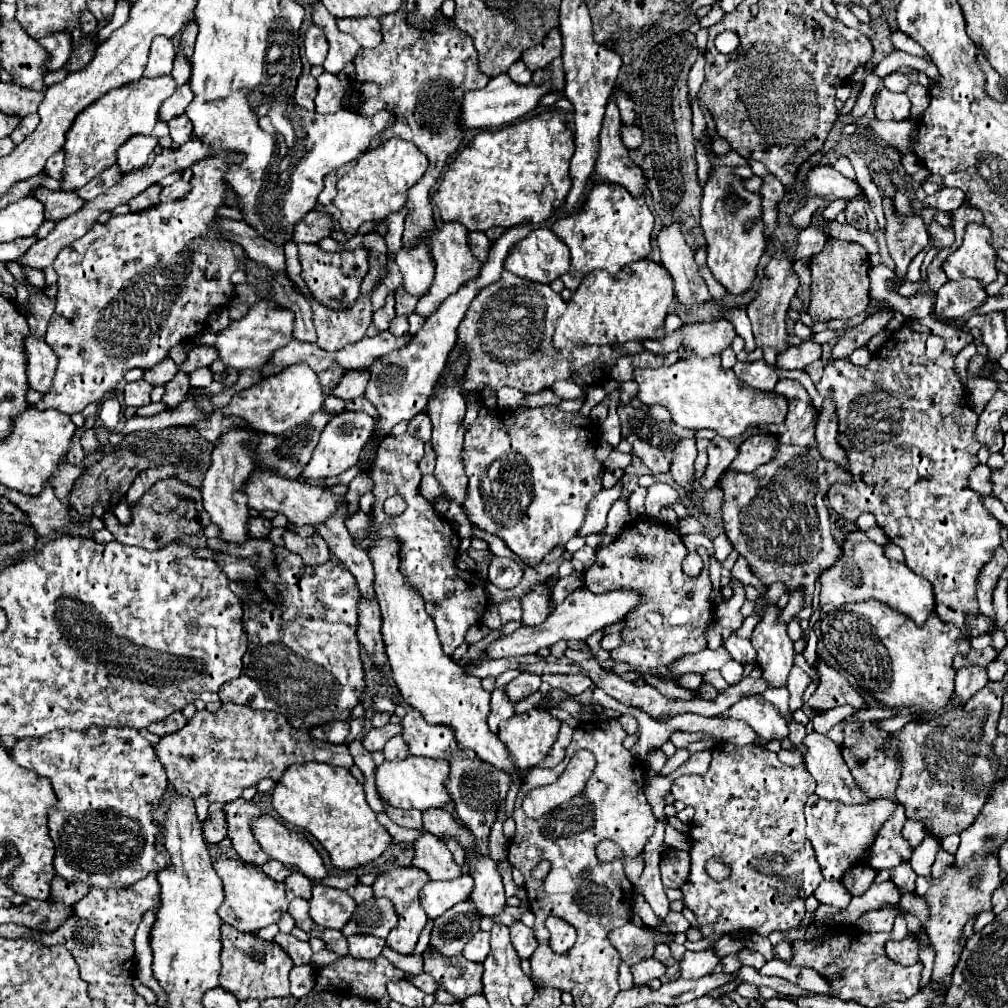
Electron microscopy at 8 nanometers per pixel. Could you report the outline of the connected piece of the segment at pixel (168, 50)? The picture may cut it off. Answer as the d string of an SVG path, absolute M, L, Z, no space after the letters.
M154 38L150 48L150 60L144 70L144 78L158 78L172 72L176 50L168 38Z

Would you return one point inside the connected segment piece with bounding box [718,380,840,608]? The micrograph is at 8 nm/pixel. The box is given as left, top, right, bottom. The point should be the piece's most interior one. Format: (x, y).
(793, 545)

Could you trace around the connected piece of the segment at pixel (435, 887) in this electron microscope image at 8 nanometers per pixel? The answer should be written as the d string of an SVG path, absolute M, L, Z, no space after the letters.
M468 874L446 880L446 882L428 882L420 890L420 906L428 914L428 918L438 918L454 904L464 902L472 892L472 878Z

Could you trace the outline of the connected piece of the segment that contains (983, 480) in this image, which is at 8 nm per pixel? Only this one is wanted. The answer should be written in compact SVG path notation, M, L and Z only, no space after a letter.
M976 466L968 476L970 488L978 496L992 496L992 482L990 482L990 468L988 466Z

